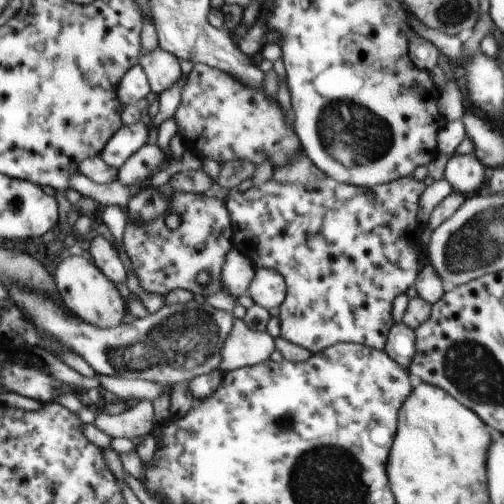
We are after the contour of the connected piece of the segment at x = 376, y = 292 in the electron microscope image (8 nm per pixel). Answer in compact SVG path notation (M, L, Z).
M413 175L371 189L342 184L328 176L307 187L280 184L273 178L246 192L223 191L232 222L233 244L253 262L255 269L277 270L288 288L280 305L280 338L317 353L336 343L358 343L384 351L392 324L392 302L415 286L422 267L418 199L427 186Z

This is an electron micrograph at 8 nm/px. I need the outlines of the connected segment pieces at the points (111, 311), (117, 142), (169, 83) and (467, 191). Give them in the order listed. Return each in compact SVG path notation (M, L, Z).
M79 254L64 258L58 264L53 279L62 303L76 317L102 329L114 328L122 323L128 302L90 257Z
M142 121L123 127L102 148L99 156L108 164L119 169L148 140L148 128Z
M158 47L144 56L140 55L138 65L146 72L151 90L159 95L164 90L175 90L176 82L182 78L180 61L174 54Z
M454 153L445 166L445 179L452 185L454 192L469 197L485 188L484 168L475 155Z

